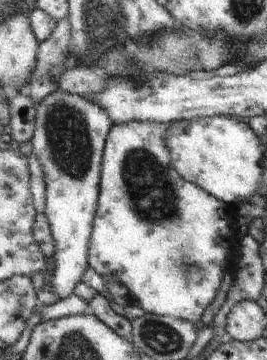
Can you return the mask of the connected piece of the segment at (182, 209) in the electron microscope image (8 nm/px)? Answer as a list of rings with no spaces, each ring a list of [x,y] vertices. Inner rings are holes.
[[[126,122],[126,124],[116,124],[113,126],[111,134],[107,138],[107,145],[103,156],[103,169],[101,170],[101,188],[99,198],[99,213],[96,216],[94,232],[91,240],[91,253],[89,254],[89,264],[96,273],[100,276],[110,276],[120,285],[126,287],[128,296],[132,301],[142,308],[145,313],[154,315],[165,315],[180,320],[191,321],[196,323],[206,312],[206,308],[214,302],[224,271],[229,258],[234,258],[234,252],[240,246],[240,240],[243,235],[236,228],[237,217],[240,213],[240,208],[234,205],[228,205],[222,202],[216,196],[212,196],[210,192],[203,190],[202,187],[195,183],[189,182],[182,178],[179,172],[172,166],[172,158],[168,144],[166,142],[166,134],[168,134],[170,125],[164,122]],[[114,184],[120,184],[128,194],[114,194]]]

